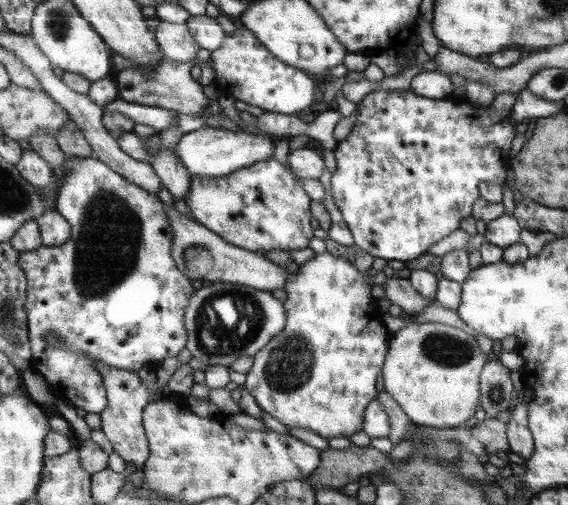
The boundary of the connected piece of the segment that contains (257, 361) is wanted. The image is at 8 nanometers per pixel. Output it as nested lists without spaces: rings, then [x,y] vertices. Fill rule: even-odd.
[[[328,252],[307,260],[296,274],[288,273],[284,290],[287,292],[283,303],[287,322],[283,330],[254,355],[245,388],[259,408],[288,428],[306,428],[325,440],[338,436],[350,438],[363,430],[365,409],[377,396],[375,382],[384,368],[387,344],[391,344],[377,300],[371,296],[371,288],[355,265],[349,264],[345,257]]]

